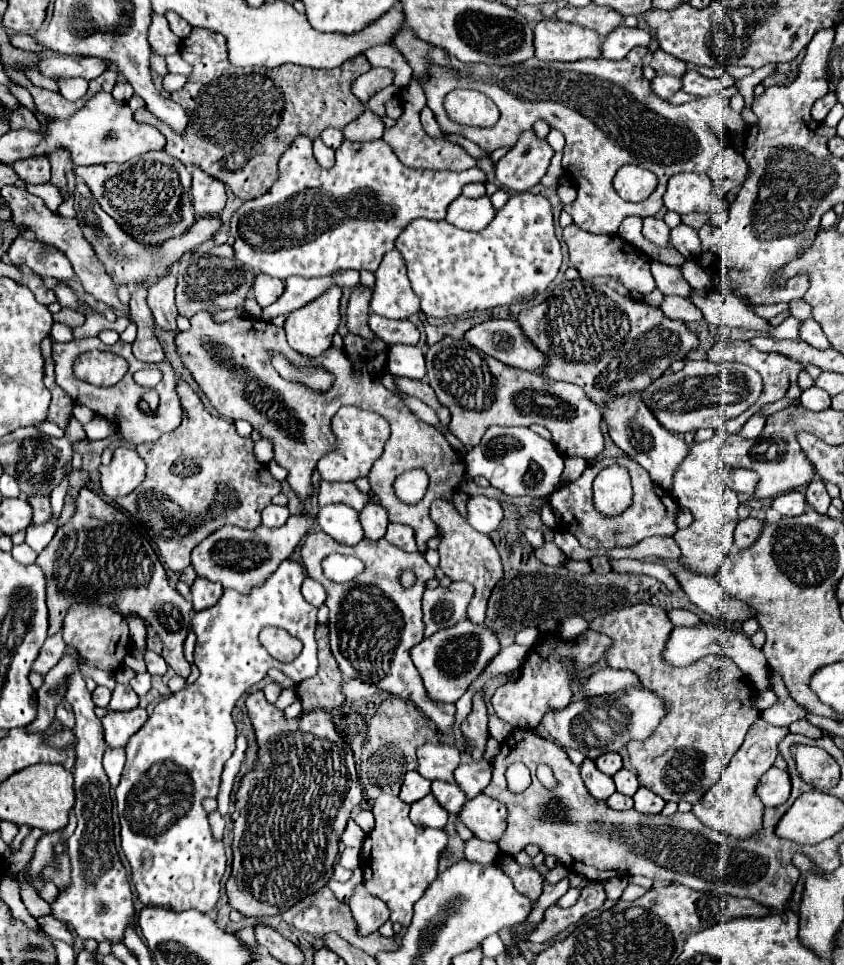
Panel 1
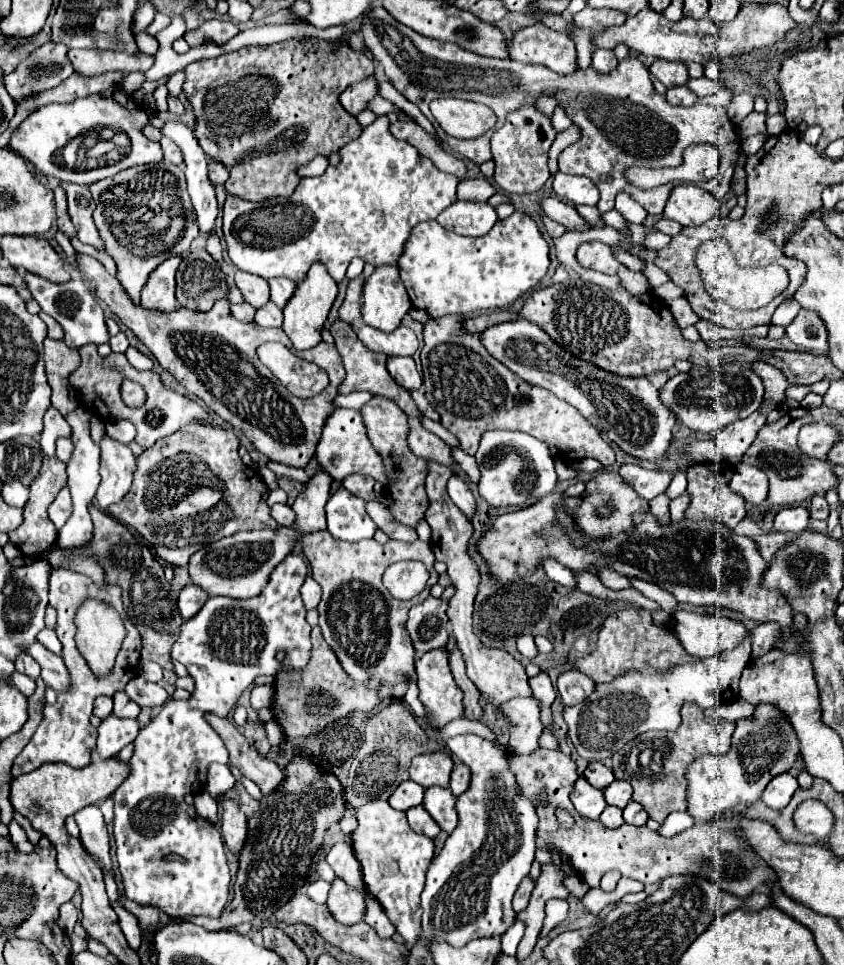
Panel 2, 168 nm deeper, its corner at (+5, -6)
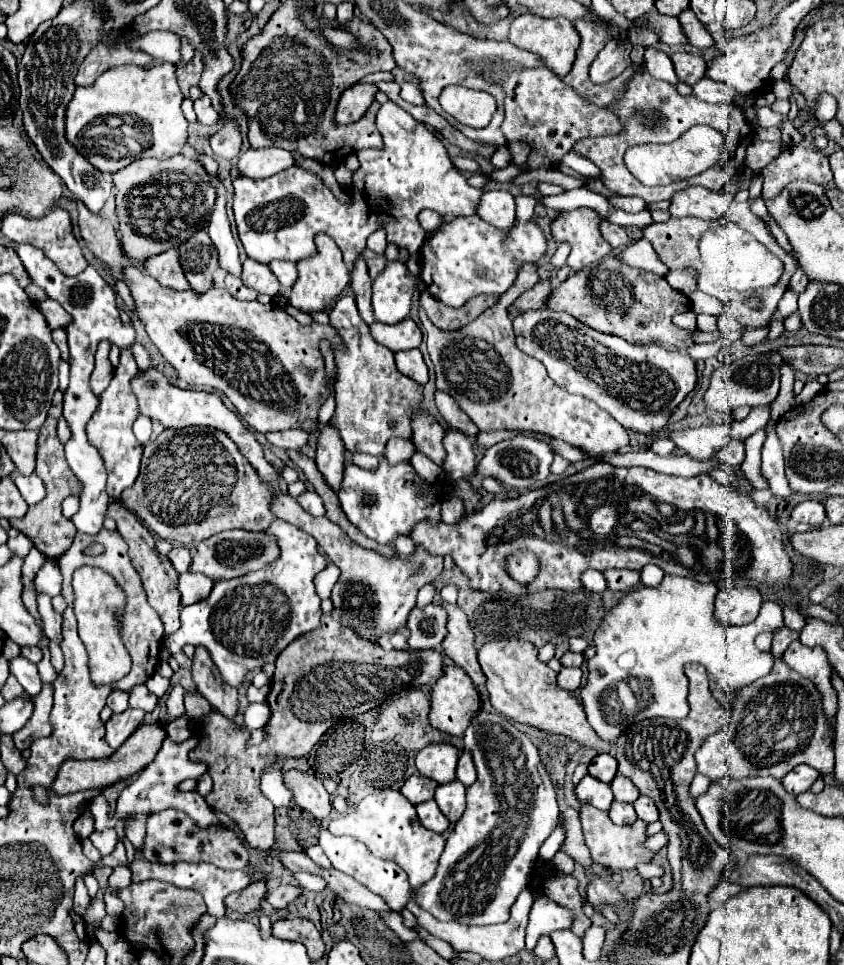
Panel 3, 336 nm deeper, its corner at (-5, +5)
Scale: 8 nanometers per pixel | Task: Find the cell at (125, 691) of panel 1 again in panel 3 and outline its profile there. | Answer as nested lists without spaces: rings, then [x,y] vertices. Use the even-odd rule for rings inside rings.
[[[145,684],[131,688],[129,692],[129,706],[131,708],[141,708],[145,712],[153,712],[157,706],[157,698],[147,690]]]

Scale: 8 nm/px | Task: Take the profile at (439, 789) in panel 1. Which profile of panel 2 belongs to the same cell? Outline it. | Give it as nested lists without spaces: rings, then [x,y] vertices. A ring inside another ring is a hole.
[[[431,787],[425,789],[425,801],[423,807],[429,811],[429,815],[437,821],[437,825],[451,833],[457,825],[457,811],[455,811],[455,795],[445,787]]]

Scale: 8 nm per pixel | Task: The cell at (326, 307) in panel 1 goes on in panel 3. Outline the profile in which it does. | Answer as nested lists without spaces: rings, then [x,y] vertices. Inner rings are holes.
[[[319,234],[315,238],[315,244],[317,244],[317,256],[315,258],[309,258],[309,260],[299,260],[297,262],[299,278],[291,286],[291,290],[287,292],[291,306],[297,308],[297,310],[301,310],[303,314],[313,314],[313,312],[327,310],[327,306],[349,284],[349,268],[345,266],[343,256],[341,256],[341,250],[337,248],[337,244],[333,240],[329,240],[327,234]]]

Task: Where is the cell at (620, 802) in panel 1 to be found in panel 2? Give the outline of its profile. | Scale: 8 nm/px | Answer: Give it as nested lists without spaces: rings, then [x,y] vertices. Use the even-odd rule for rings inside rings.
[[[607,807],[607,809],[601,813],[599,821],[601,821],[605,827],[609,827],[609,829],[617,829],[617,827],[621,827],[621,825],[623,825],[621,809],[617,809],[617,807]]]

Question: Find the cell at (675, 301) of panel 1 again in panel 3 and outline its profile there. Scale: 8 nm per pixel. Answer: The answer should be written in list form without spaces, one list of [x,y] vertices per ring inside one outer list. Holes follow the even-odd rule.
[[[701,314],[701,316],[697,316],[697,328],[701,332],[713,332],[713,330],[717,330],[717,318]]]

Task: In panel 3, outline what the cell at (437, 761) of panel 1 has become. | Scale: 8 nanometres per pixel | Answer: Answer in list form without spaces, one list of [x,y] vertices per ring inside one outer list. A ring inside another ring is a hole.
[[[449,742],[429,744],[417,754],[419,774],[435,780],[437,784],[451,782],[455,778],[455,768],[459,760],[459,750]]]

